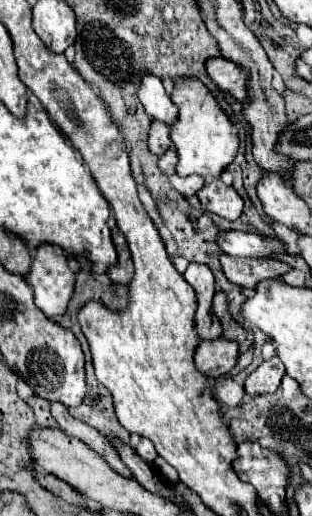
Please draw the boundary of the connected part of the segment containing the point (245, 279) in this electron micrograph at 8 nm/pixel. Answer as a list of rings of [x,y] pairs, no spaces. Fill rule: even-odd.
[[[228,254],[220,256],[222,270],[226,278],[242,288],[256,288],[260,280],[268,278],[280,278],[290,270],[288,264],[276,260],[276,258],[232,258]]]

